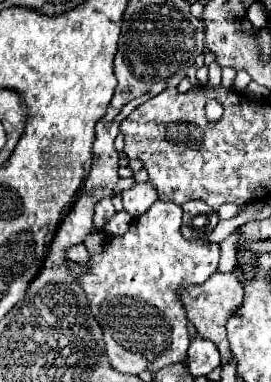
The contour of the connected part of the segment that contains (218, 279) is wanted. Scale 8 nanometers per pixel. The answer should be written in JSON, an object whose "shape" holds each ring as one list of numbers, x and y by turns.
{"shape":[[216,272,204,284,192,286,192,288,184,288,180,294,182,294,184,308,188,312,188,320,196,326,196,330,200,332,202,338,212,340,218,346,220,356,222,356,222,366,232,362,234,356,232,356,232,350,228,346,228,338,226,338,226,328,224,326,226,326,228,318,234,316,238,306,242,306,242,298,244,298,242,282,236,278,236,274,234,272,230,272,230,274]]}

